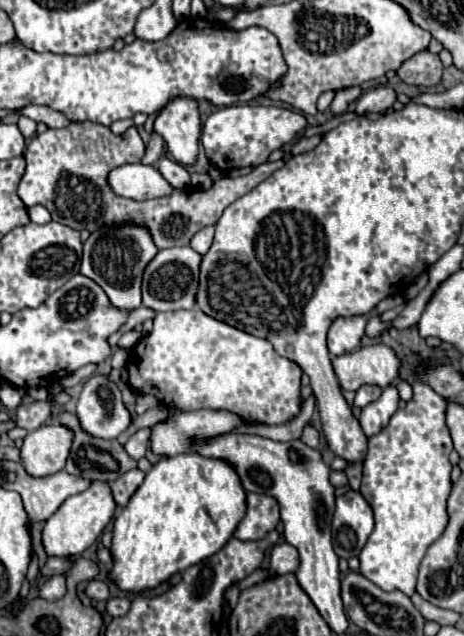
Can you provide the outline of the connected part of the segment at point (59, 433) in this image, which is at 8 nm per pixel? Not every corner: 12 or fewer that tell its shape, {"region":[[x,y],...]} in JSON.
{"region":[[43,425],[23,439],[31,477],[65,467],[73,433]]}

